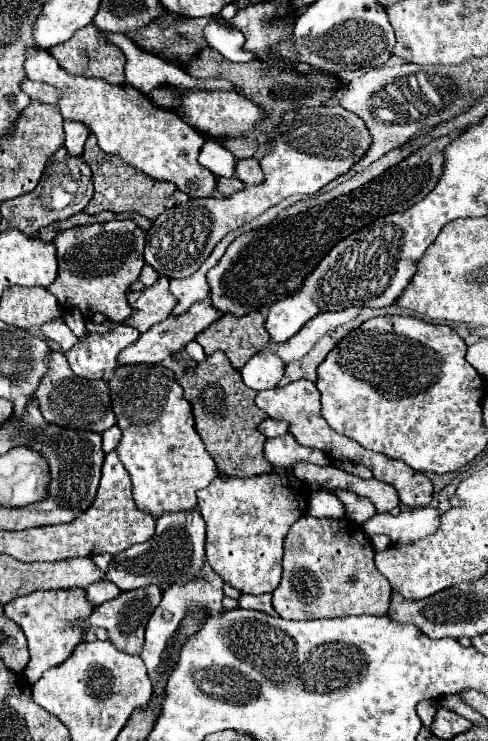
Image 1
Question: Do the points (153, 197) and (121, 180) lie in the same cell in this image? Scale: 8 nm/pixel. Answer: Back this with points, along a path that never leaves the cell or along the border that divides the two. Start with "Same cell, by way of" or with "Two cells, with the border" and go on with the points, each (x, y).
Same cell, by way of (143, 189), (131, 184)

